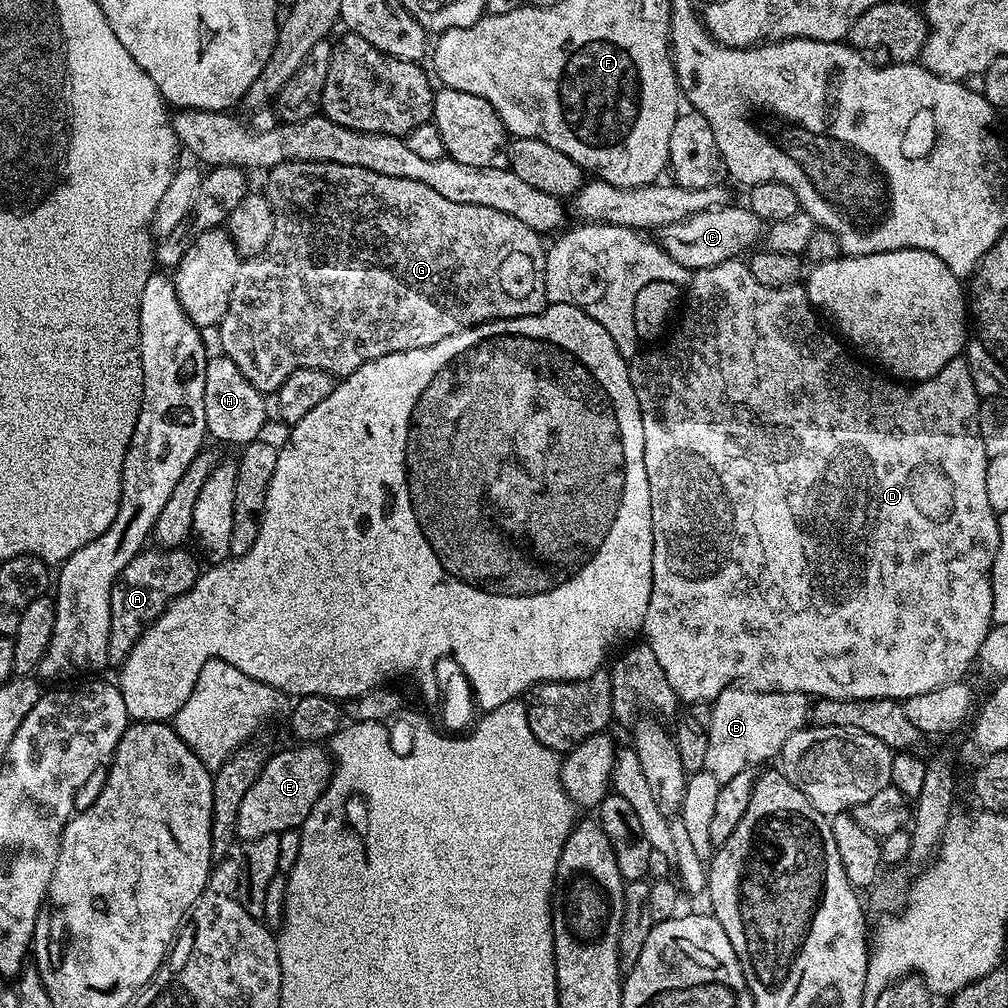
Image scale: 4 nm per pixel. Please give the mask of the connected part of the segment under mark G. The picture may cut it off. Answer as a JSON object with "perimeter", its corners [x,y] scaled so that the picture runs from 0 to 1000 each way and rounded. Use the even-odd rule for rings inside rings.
{"perimeter":[[[280,161],[268,168],[265,175],[264,193],[272,208],[272,232],[268,232],[268,240],[264,240],[264,248],[260,248],[260,252],[247,254],[239,261],[236,268],[236,280],[232,280],[232,288],[228,292],[228,304],[216,322],[216,330],[218,329],[217,348],[226,353],[228,359],[232,359],[232,363],[236,363],[236,367],[240,367],[244,376],[260,391],[273,390],[280,383],[280,379],[284,379],[284,375],[288,375],[288,371],[292,371],[292,367],[311,365],[312,367],[325,369],[328,373],[340,375],[351,371],[351,367],[355,367],[355,363],[363,363],[363,359],[374,357],[383,351],[431,343],[431,339],[438,339],[438,335],[446,335],[446,331],[454,331],[463,325],[471,325],[473,321],[483,321],[486,317],[509,317],[515,313],[533,313],[546,301],[542,292],[542,260],[540,259],[542,242],[536,239],[539,238],[537,231],[531,230],[526,224],[522,224],[522,220],[514,220],[514,216],[503,214],[494,208],[486,208],[486,204],[462,204],[458,200],[446,200],[446,196],[438,196],[438,192],[427,188],[427,185],[419,185],[419,181],[411,181],[407,177],[387,177],[383,173],[371,173],[371,169],[359,169],[359,165],[339,165],[331,161]]]}

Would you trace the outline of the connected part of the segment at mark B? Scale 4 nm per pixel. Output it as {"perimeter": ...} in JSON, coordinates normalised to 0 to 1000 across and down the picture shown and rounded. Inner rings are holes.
{"perimeter":[[[727,681],[716,685],[716,688],[705,695],[704,701],[704,737],[700,743],[698,765],[708,768],[708,772],[715,776],[736,768],[736,764],[751,760],[765,750],[767,753],[776,744],[780,732],[799,721],[804,714],[804,694],[797,687],[760,687],[745,681]]]}

